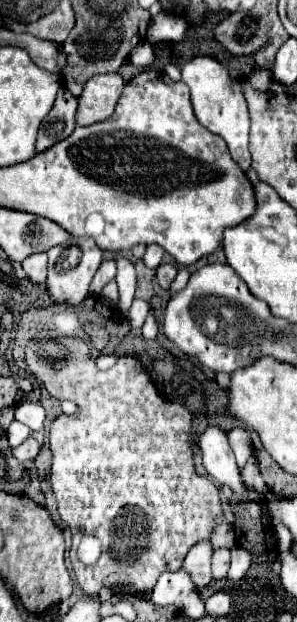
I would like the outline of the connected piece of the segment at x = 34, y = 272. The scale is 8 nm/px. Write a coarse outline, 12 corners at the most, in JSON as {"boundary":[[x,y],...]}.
{"boundary":[[46,253],[30,255],[22,261],[28,279],[46,281]]}

